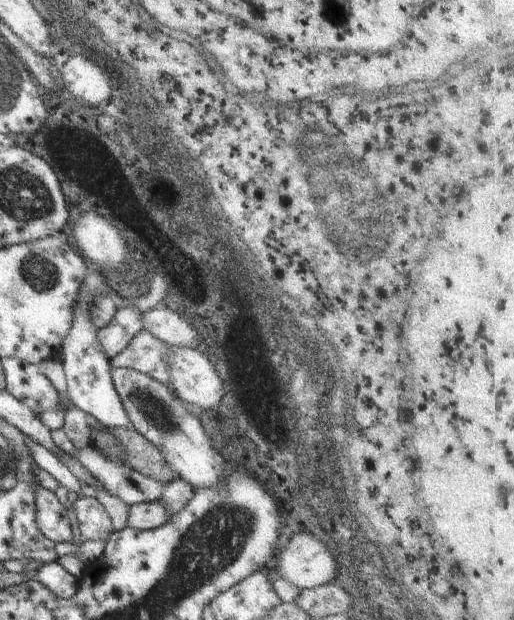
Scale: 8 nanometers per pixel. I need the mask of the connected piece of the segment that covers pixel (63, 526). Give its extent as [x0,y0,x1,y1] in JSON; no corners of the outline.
[35,485,74,543]

